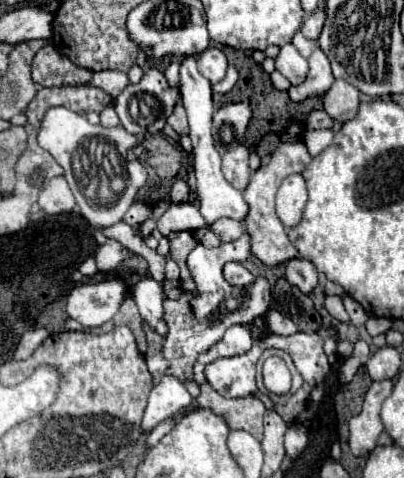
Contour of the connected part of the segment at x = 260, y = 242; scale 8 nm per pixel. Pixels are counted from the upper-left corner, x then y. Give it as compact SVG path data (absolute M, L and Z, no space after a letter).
M298 142L298 144L280 144L274 152L272 152L272 158L268 164L260 166L254 174L252 174L252 180L248 184L248 188L244 190L244 200L246 204L250 206L246 218L244 218L244 224L246 224L246 232L250 234L252 238L252 254L268 264L268 266L276 266L276 264L282 264L282 262L288 262L298 254L296 246L288 240L286 236L286 230L282 226L282 222L278 220L276 212L274 212L274 196L278 192L278 186L282 184L284 178L288 178L290 174L298 174L302 172L308 162L312 160L312 156L308 154L304 142Z

